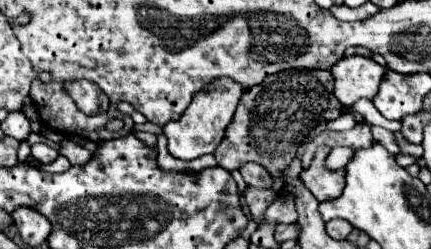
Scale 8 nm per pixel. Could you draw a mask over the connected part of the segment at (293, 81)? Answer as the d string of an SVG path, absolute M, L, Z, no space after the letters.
M307 69L281 71L277 75L267 77L261 85L255 85L253 89L243 93L237 105L237 111L233 115L233 121L227 127L225 139L219 145L219 149L215 149L215 159L219 167L227 171L239 169L245 161L255 161L271 173L275 181L273 191L245 193L247 205L257 223L261 223L265 209L279 195L279 189L283 189L285 181L281 177L281 171L295 159L297 147L305 141L309 129L315 129L321 121L339 117L341 107L343 105L333 95L333 73L319 71L319 69L317 71L307 71Z

